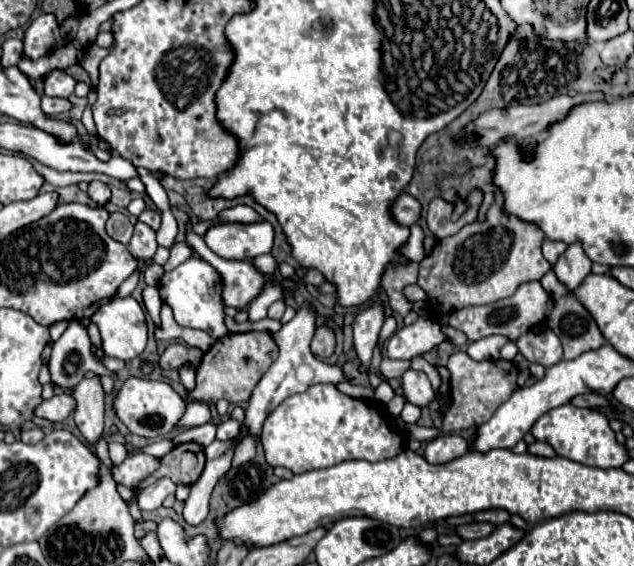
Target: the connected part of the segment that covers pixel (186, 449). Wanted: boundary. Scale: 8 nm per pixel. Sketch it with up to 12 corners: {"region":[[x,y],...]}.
{"region":[[179,444],[139,490],[163,476],[193,484],[205,466],[203,446]]}

